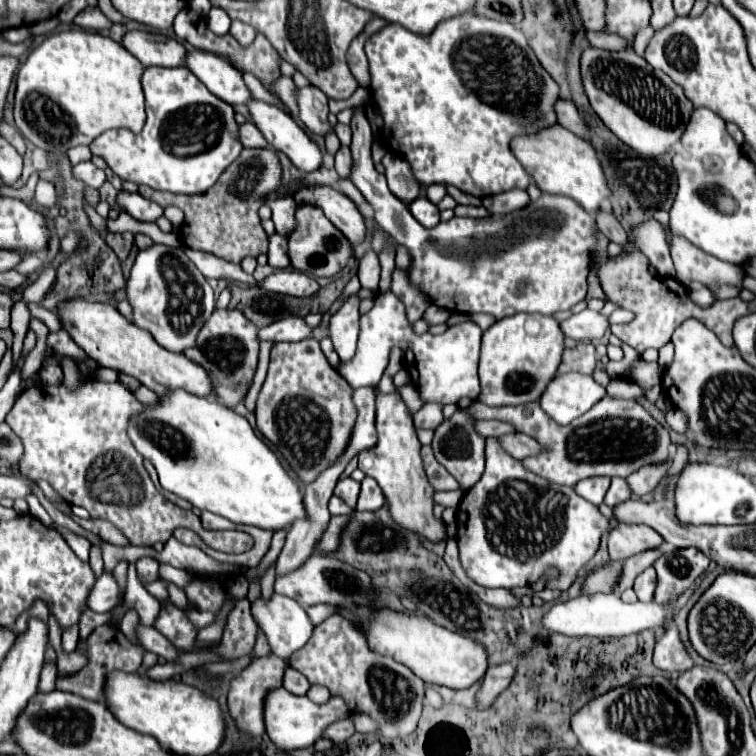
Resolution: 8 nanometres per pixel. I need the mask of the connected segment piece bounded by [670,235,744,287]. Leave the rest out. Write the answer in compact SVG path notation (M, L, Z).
M672 235L670 239L670 257L676 267L676 279L684 285L690 285L692 281L698 281L706 287L716 283L740 285L744 275L738 265L724 263L704 253L680 235Z

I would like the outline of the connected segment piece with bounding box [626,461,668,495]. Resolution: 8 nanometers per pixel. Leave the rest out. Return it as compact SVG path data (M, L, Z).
M668 461L656 463L656 465L644 465L636 473L632 473L626 481L634 495L644 495L652 491L664 479L666 471L668 471Z

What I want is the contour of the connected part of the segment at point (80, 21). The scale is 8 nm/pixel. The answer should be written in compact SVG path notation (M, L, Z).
M86 7L82 9L76 17L74 23L82 29L94 29L94 31L102 31L102 29L110 29L112 21L98 9L98 7Z

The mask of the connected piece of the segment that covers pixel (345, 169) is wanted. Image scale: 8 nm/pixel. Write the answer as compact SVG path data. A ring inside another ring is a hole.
M340 147L340 151L336 153L336 171L342 179L350 179L350 171L352 171L352 153L350 147Z

